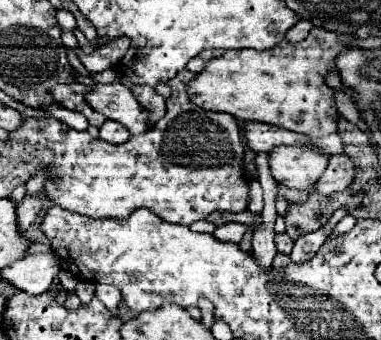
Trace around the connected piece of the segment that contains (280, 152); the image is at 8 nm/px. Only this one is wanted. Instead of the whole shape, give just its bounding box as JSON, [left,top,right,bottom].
[269,146,329,194]

